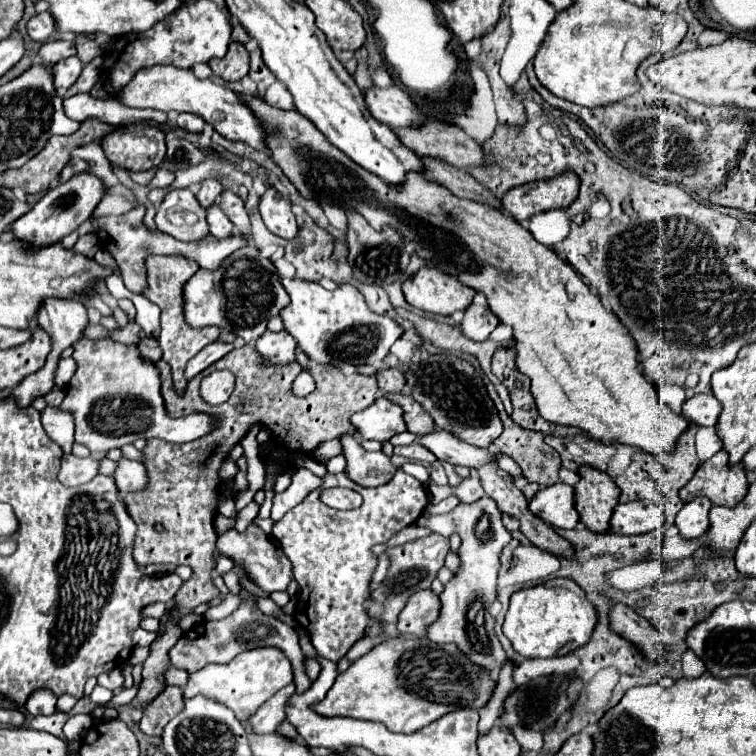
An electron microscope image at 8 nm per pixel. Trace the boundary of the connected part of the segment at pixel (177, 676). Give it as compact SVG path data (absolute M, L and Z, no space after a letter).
M168 668L166 670L166 682L168 686L178 686L182 688L188 682L188 672L186 670L180 670L177 668Z

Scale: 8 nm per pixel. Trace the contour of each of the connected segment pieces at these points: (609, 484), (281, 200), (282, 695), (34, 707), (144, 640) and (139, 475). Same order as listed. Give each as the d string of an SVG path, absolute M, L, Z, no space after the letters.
M580 466L578 484L574 486L574 500L580 520L592 532L608 532L608 520L612 516L614 506L618 504L620 488L614 480L592 466Z
M270 186L266 190L266 194L262 196L260 214L262 214L266 228L272 234L276 234L284 240L290 240L296 236L298 226L296 226L296 218L292 214L292 210L290 210L290 202L276 188Z
M294 684L278 690L274 698L270 698L266 704L258 708L254 716L250 716L248 724L256 734L272 734L276 730L276 726L284 720L284 704L292 696L292 692L294 692Z
M42 688L40 692L34 692L30 696L30 700L26 702L26 710L28 710L30 716L54 714L56 712L54 706L56 706L56 696L50 690L46 690L46 688Z
M141 628L132 632L132 642L134 646L150 646L157 638L156 632L147 632Z
M122 458L118 462L118 470L114 474L114 480L122 492L140 492L148 484L148 472L146 472L144 464Z

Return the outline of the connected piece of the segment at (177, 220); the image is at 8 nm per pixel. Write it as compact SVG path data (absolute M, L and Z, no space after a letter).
M188 188L170 190L162 204L158 206L158 214L154 218L158 230L178 238L178 240L200 240L208 236L206 210L198 204L196 196Z

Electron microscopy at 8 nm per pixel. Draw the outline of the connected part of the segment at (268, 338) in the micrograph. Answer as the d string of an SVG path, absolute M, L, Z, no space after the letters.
M264 332L262 338L256 342L256 350L262 358L264 366L284 366L290 362L296 362L296 340L290 336L290 332Z

